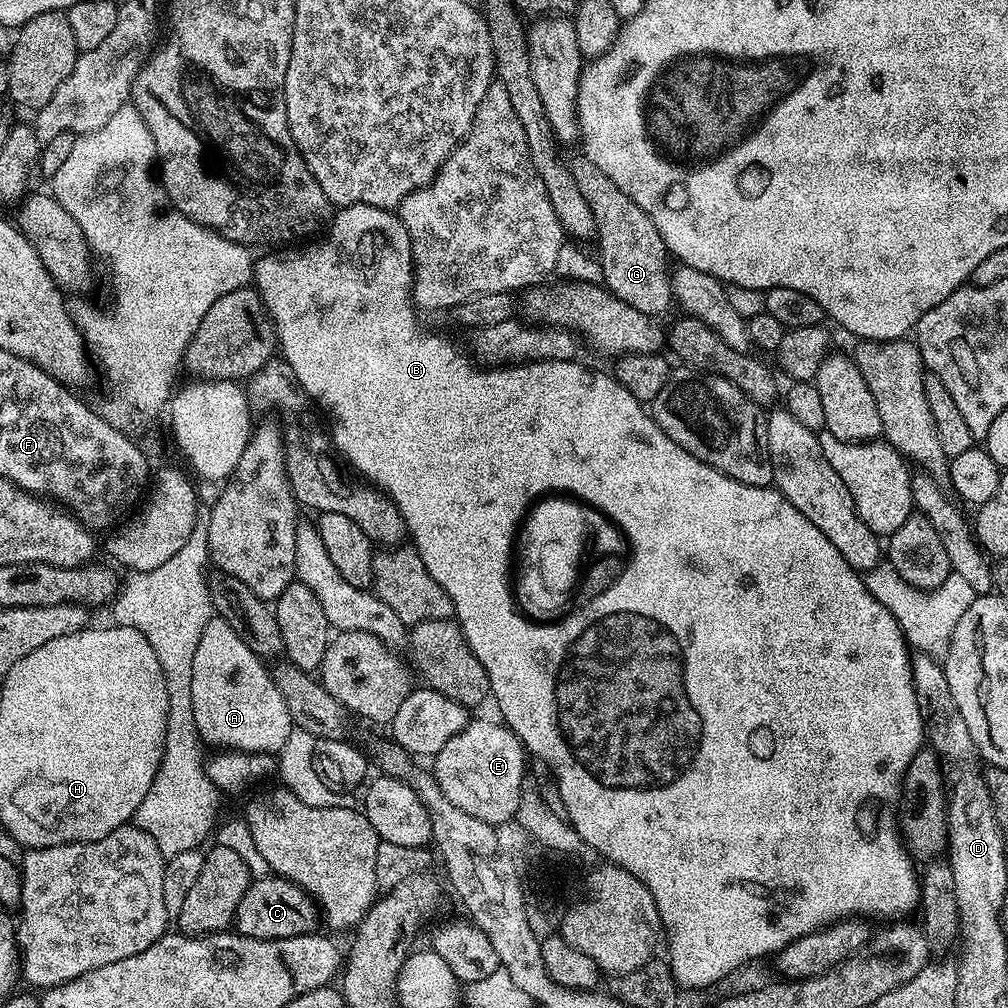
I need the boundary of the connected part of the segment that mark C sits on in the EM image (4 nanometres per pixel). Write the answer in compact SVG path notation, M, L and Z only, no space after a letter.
M267 874L261 878L253 879L248 885L246 894L242 894L242 902L238 904L235 931L241 936L258 938L259 940L281 940L306 936L317 931L318 905L304 889L286 880L282 876Z

